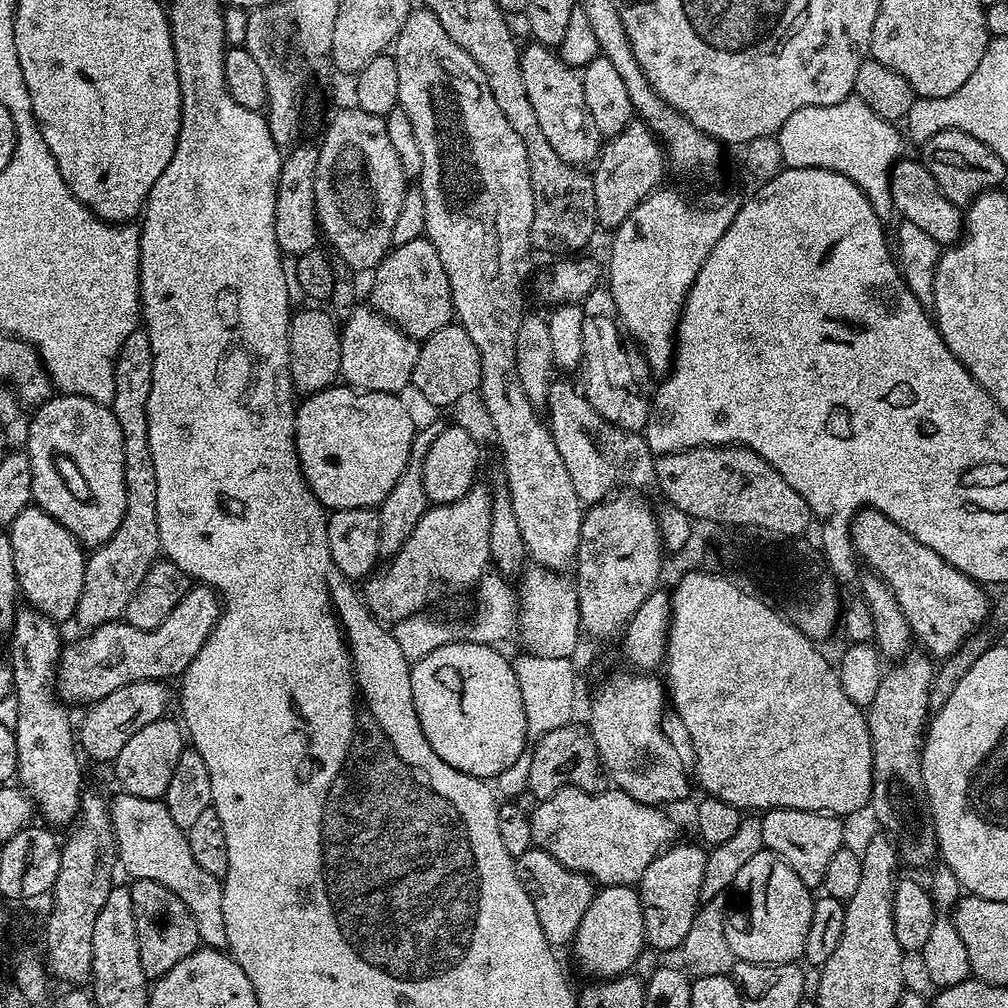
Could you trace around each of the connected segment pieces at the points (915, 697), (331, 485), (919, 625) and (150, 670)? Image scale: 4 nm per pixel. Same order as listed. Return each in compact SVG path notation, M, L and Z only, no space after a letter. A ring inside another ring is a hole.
M909 651L885 671L878 695L866 710L872 743L870 812L876 815L881 824L879 827L895 844L899 859L912 868L924 868L938 856L936 831L920 761L926 725L930 720L927 700L933 673L933 661L923 651Z
M333 386L305 395L296 404L300 469L325 509L375 509L394 490L394 482L406 470L418 431L411 410L400 399L391 392L362 392L351 386Z
M863 508L858 514L854 514L848 527L848 536L852 540L853 553L863 563L865 560L872 567L869 569L875 575L881 576L890 586L894 598L898 598L898 606L902 606L902 614L906 614L906 622L910 626L913 637L918 642L920 639L919 647L929 657L940 662L947 660L969 638L977 635L983 629L980 627L983 626L984 620L986 624L990 616L990 596L988 600L987 594L984 593L987 592L985 585L981 584L979 580L970 579L954 566L950 566L950 562L946 562L938 554L934 554L934 550L930 550L930 546L922 546L922 542L918 542L918 538L906 534L906 530L902 530L902 526L898 526L898 522L886 518L886 514L882 514L878 510Z
M192 586L178 602L178 606L174 606L174 610L170 610L170 614L157 628L142 630L123 619L118 619L91 629L77 644L65 643L63 645L60 662L56 666L57 697L68 706L73 706L72 704L91 706L102 698L106 698L106 694L114 694L114 690L122 690L122 686L126 686L130 682L146 682L147 680L172 682L172 679L175 681L177 678L183 677L190 662L194 662L194 658L198 658L198 650L202 650L206 638L210 638L210 634L216 629L221 611L221 597L213 589L207 586Z

